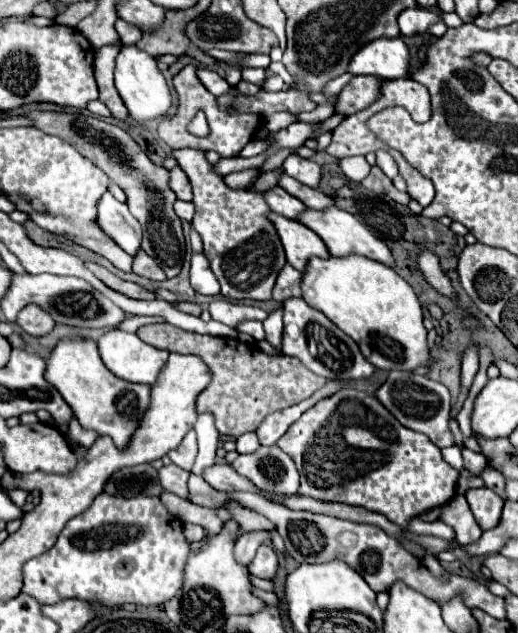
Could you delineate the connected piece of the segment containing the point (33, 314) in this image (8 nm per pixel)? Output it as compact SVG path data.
M28 304L28 306L18 314L16 324L18 324L20 328L24 328L24 332L28 332L28 334L32 334L32 336L46 336L46 334L54 328L56 322L54 322L52 316L50 316L46 310L42 310L40 306Z

